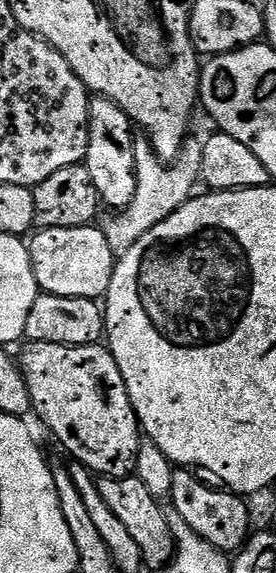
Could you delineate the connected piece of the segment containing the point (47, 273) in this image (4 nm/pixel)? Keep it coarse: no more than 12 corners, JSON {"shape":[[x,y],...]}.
{"shape":[[105,228],[29,238],[41,292],[105,298],[116,251]]}

